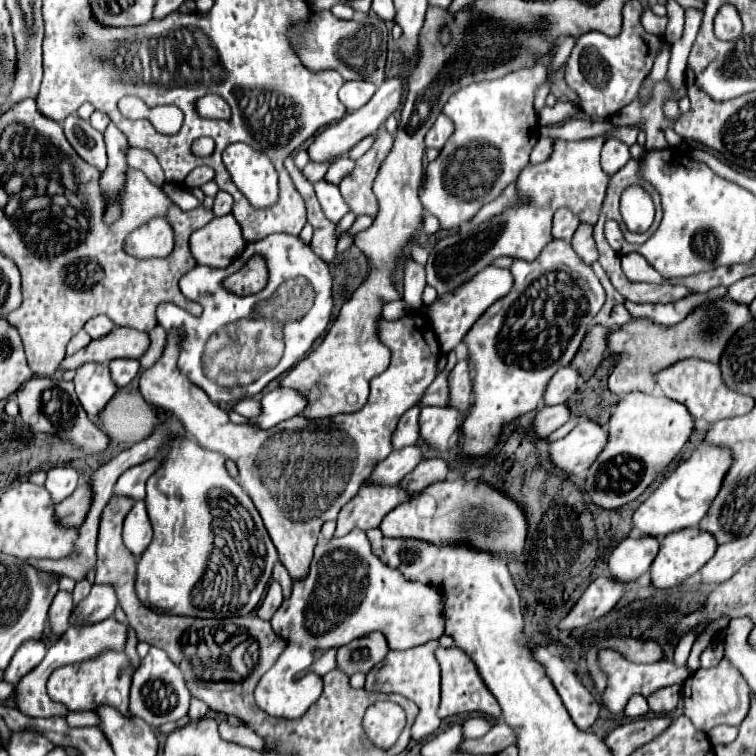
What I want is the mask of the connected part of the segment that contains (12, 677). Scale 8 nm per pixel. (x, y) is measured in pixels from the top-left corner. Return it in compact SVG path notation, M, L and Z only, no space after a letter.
M28 639L28 643L16 651L12 657L8 669L4 671L4 681L18 683L20 677L24 677L28 671L32 671L46 655L46 643L42 639Z

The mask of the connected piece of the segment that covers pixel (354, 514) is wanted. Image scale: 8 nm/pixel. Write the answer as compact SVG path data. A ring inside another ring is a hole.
M362 483L358 495L342 507L338 513L338 527L336 537L350 533L352 529L376 529L380 527L382 519L400 503L410 501L414 495L408 493L404 487L374 487L374 483Z

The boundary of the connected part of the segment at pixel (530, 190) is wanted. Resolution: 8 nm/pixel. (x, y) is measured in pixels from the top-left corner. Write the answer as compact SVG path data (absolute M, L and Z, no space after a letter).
M604 137L584 139L584 141L564 141L554 139L552 155L540 165L528 165L516 185L522 197L528 197L526 207L508 209L498 217L482 223L472 237L450 235L440 239L432 249L428 263L426 263L426 279L440 295L456 291L462 283L470 281L478 271L492 265L494 259L508 255L508 257L522 257L524 261L534 261L540 251L554 239L550 239L550 223L556 209L566 207L570 209L580 223L594 225L600 217L600 209L608 189L608 175L598 167L600 149L604 145Z

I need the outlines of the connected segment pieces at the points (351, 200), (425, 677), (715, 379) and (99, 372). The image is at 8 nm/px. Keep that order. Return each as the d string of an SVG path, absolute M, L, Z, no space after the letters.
M380 129L376 137L378 139L372 145L372 149L366 151L360 159L356 159L356 169L348 177L344 177L340 183L340 193L348 203L348 207L352 209L352 213L356 215L374 217L378 213L378 203L372 193L372 183L380 165L390 153L394 137L386 129Z
M430 643L410 647L404 651L390 651L382 665L374 667L368 677L366 677L366 689L368 691L384 691L384 693L400 693L408 699L412 699L418 707L420 713L414 721L412 727L412 739L424 739L432 735L440 727L440 717L438 717L438 705L440 705L440 667L434 657L434 647Z
M684 359L676 365L658 373L658 387L664 391L666 397L680 401L688 407L694 419L716 423L726 417L736 417L750 412L755 402L748 395L738 391L730 391L722 383L722 373L718 365L700 359Z
M84 363L82 367L78 367L74 385L76 385L76 395L88 417L96 417L112 399L112 395L118 391L114 381L110 379L106 363L102 365Z

